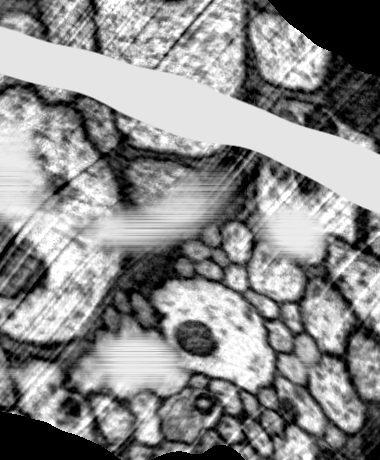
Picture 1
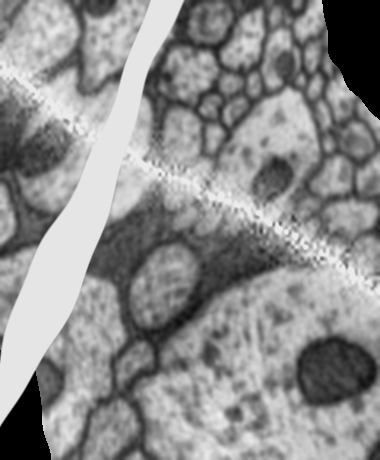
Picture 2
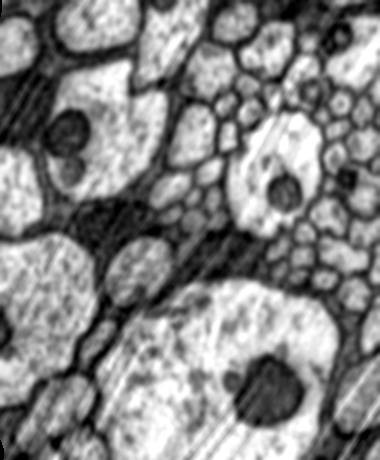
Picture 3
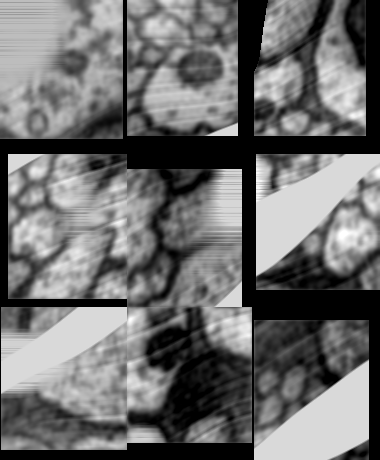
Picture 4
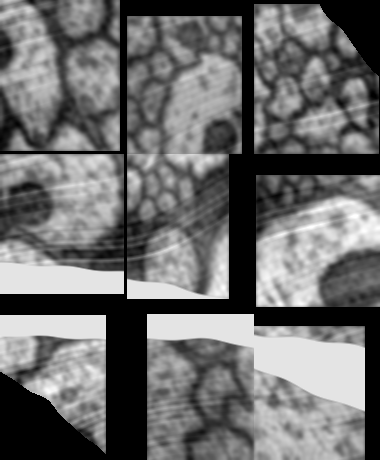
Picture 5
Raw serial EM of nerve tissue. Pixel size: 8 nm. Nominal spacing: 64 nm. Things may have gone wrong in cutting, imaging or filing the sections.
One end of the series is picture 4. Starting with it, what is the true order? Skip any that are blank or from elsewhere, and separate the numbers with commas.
4, 1, 3, 2, 5

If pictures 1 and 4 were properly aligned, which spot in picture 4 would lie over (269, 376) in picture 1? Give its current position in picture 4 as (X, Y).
(159, 128)

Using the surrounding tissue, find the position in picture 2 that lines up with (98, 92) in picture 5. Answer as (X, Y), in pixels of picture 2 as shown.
(185, 86)

